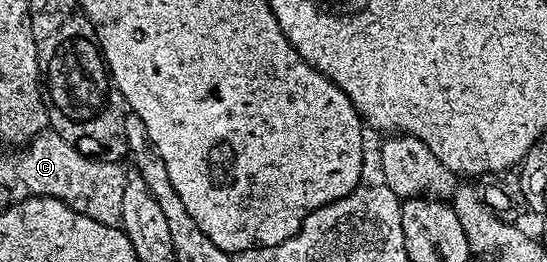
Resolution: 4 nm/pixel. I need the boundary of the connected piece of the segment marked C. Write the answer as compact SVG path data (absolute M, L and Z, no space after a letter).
M47 130L21 151L18 180L35 196L51 196L72 210L82 212L96 222L117 225L121 221L121 191L114 185L119 165L106 158L86 156L76 144L69 144L53 130Z

